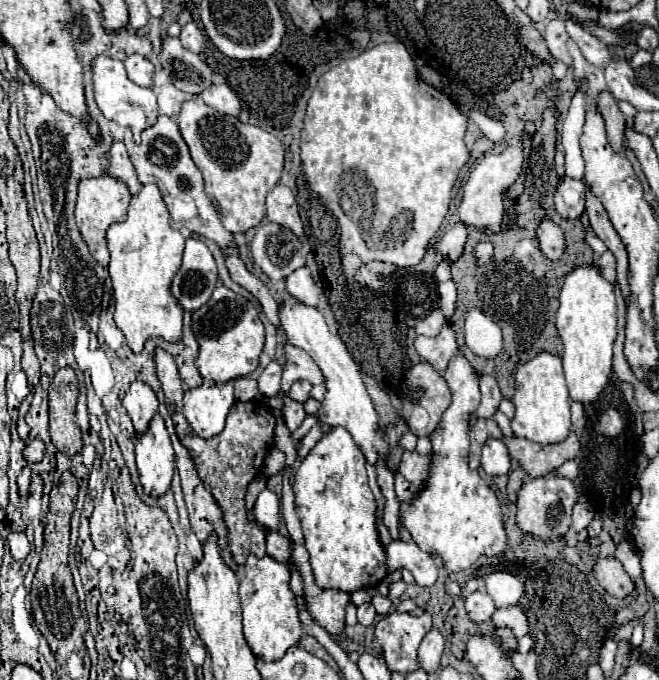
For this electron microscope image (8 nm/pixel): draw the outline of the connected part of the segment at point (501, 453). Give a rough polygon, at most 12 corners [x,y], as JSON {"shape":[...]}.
{"shape":[[500,438],[482,448],[482,468],[490,476],[510,472],[510,454]]}

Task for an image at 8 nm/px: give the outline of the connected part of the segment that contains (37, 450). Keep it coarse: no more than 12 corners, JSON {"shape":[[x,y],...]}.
{"shape":[[38,440],[26,444],[24,458],[28,462],[40,462],[44,452],[44,444]]}

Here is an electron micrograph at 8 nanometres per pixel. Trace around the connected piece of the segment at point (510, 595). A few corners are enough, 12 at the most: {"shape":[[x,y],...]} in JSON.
{"shape":[[510,572],[486,576],[486,590],[498,608],[514,606],[524,582]]}

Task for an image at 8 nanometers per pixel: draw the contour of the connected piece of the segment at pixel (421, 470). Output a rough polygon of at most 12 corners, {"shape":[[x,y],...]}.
{"shape":[[404,452],[398,472],[424,488],[430,456]]}

